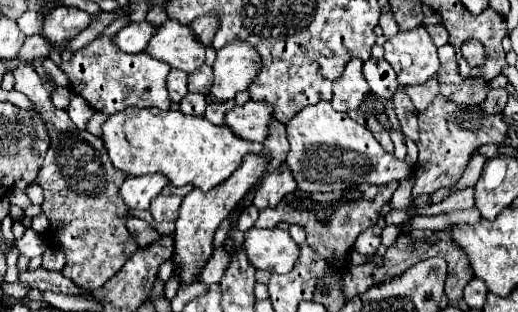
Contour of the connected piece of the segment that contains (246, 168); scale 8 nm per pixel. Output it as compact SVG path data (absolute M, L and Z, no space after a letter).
M249 153L243 157L243 165L227 179L223 185L215 185L215 189L209 189L203 193L201 189L193 189L183 197L183 203L179 207L179 219L175 221L175 267L179 267L181 283L193 283L197 279L199 269L205 265L205 261L211 257L211 243L213 233L219 227L219 223L235 209L235 205L249 193L251 185L259 181L263 175L263 169L267 169L267 161L263 161L263 155Z

